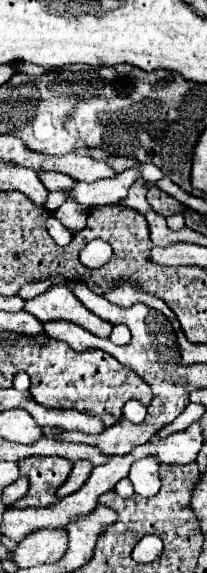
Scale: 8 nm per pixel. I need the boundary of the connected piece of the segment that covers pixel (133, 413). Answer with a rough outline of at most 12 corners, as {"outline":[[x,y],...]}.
{"outline":[[139,401],[123,405],[123,417],[131,423],[145,419],[145,407]]}

